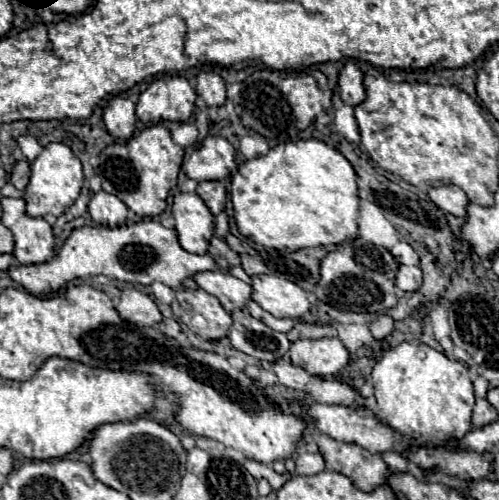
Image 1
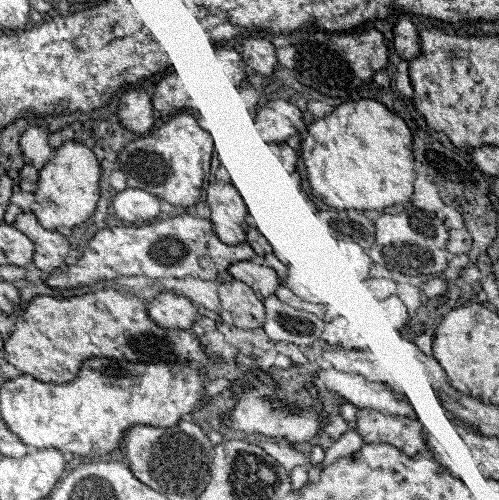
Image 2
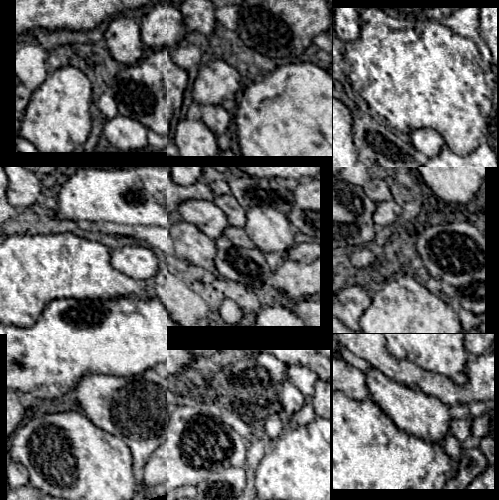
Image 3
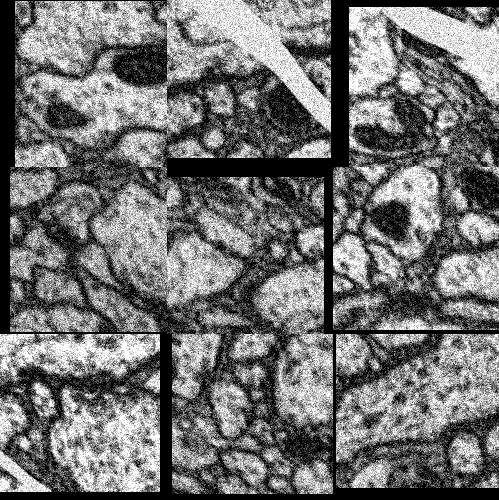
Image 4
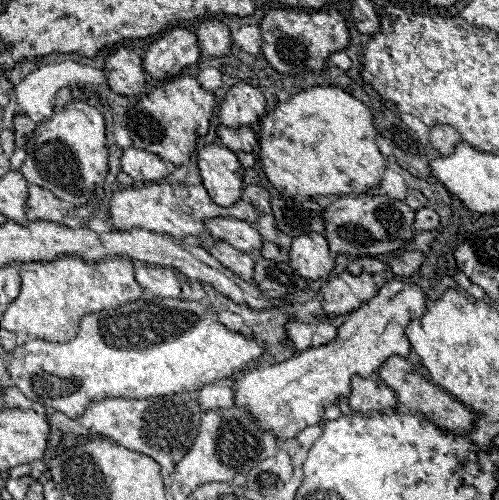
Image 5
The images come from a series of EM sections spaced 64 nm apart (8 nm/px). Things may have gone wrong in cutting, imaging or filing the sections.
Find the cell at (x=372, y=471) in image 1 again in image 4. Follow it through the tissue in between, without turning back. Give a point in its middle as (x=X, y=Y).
(x=51, y=287)

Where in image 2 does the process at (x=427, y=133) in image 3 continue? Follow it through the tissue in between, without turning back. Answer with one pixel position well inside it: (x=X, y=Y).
(x=490, y=160)

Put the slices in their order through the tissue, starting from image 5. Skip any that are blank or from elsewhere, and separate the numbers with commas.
5, 4, 3, 2, 1

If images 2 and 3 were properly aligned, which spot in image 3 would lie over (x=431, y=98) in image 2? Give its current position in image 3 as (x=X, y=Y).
(x=374, y=81)

